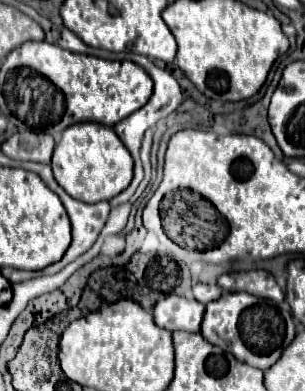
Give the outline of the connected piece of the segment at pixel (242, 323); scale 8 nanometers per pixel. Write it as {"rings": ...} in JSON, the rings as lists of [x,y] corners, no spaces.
{"rings":[[[223,293],[217,301],[211,301],[205,309],[201,323],[201,335],[223,351],[235,355],[239,361],[257,369],[269,369],[287,347],[285,323],[277,307],[251,293]]]}

